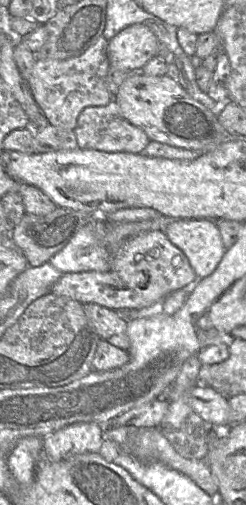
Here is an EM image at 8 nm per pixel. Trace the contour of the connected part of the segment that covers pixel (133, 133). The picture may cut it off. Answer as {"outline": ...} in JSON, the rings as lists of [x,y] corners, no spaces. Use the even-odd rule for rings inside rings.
{"outline":[[[114,99],[105,106],[85,108],[78,117],[74,132],[77,138],[78,148],[110,153],[141,153],[151,141],[141,128],[131,124],[123,117]]]}

